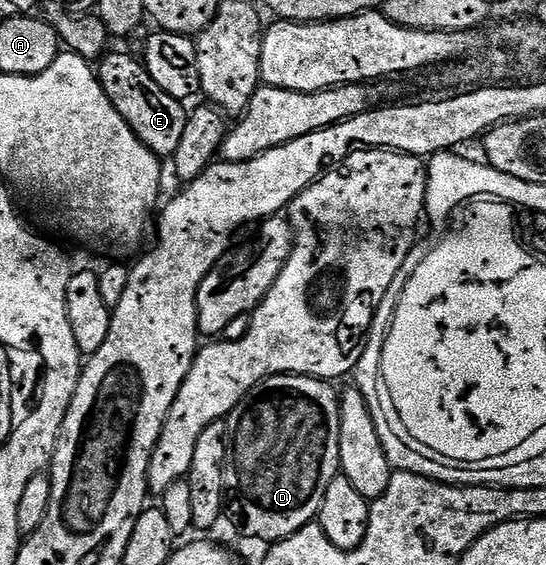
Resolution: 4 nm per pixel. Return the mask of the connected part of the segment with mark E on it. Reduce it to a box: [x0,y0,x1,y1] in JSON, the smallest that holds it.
[95,52,189,159]

